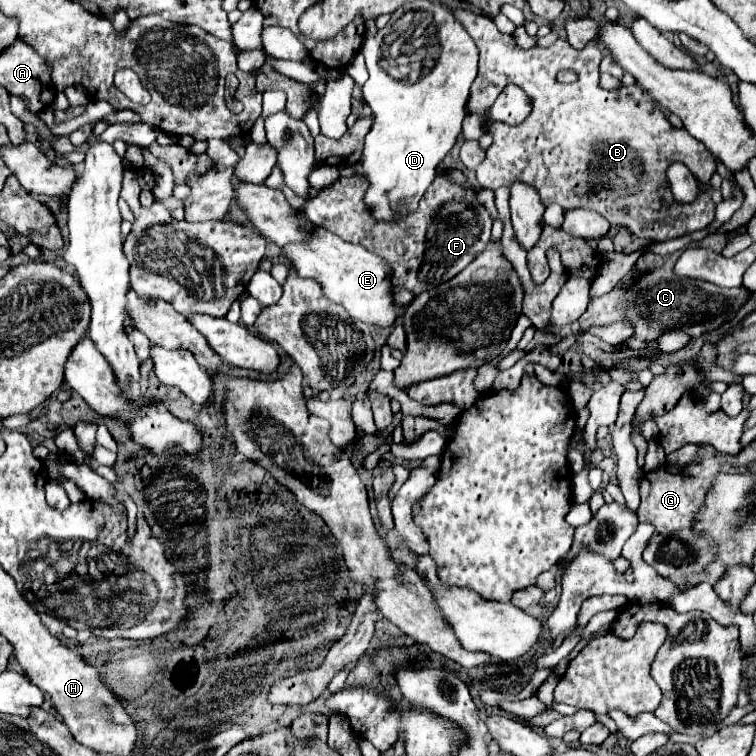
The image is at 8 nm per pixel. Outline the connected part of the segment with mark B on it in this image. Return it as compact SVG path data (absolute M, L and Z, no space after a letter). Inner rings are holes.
M441 4L443 8L451 10L453 16L465 26L469 36L479 48L479 74L471 86L471 94L467 100L467 110L477 114L485 126L485 130L493 136L493 144L487 148L487 156L483 164L477 168L475 176L479 186L497 190L501 184L511 186L515 182L523 182L533 186L539 192L541 204L559 204L563 210L571 208L587 208L599 212L603 218L611 222L611 226L625 226L635 236L651 238L657 242L681 238L693 234L695 230L703 230L713 222L715 204L711 194L699 196L699 200L691 204L679 204L673 200L665 170L671 162L683 162L701 182L709 182L711 174L715 172L715 156L695 140L685 128L675 128L669 124L665 114L661 112L659 104L653 104L651 96L643 92L637 84L623 86L621 90L603 90L599 86L599 62L601 50L595 44L585 46L583 50L575 50L565 40L555 40L549 48L529 48L523 50L515 44L515 40L507 34L501 34L493 20L483 14L473 14L471 10L451 8ZM573 70L577 80L571 84L563 84L557 80L557 72ZM503 84L517 84L533 104L531 114L517 126L507 126L501 122L491 120L489 110L495 102L497 94L503 90ZM575 148L579 149L579 174L575 174Z

